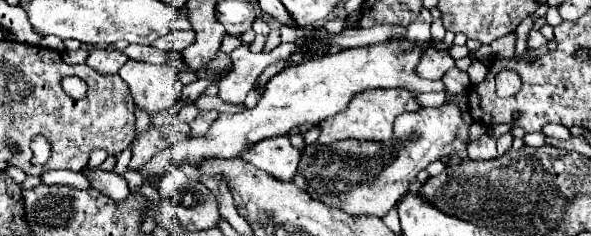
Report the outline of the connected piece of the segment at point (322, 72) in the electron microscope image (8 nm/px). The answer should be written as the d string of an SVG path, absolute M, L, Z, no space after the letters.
M376 43L370 47L356 47L356 49L342 49L336 53L328 53L318 59L310 59L306 63L284 67L278 75L270 79L266 91L254 109L246 109L236 115L220 115L212 129L202 137L190 137L186 141L178 141L172 147L158 153L140 173L154 173L164 175L172 165L180 165L188 161L198 169L198 163L208 157L222 157L222 159L236 159L242 151L250 149L254 143L274 137L286 135L292 127L304 123L320 123L326 117L332 117L344 111L352 99L352 95L366 91L366 89L388 89L388 87L406 87L416 93L428 91L444 91L442 81L424 81L422 77L414 75L414 63L418 63L424 47L416 43Z

